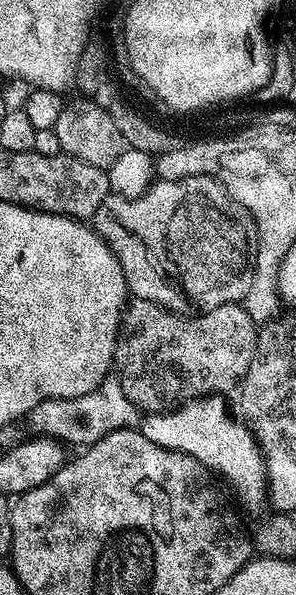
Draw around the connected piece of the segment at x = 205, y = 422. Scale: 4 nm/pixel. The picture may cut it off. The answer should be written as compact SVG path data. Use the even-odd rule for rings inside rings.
M207 395L170 411L153 411L141 419L140 429L154 444L200 460L207 470L220 474L236 490L244 505L254 508L268 498L265 458L249 427L231 416L225 402L219 395Z

